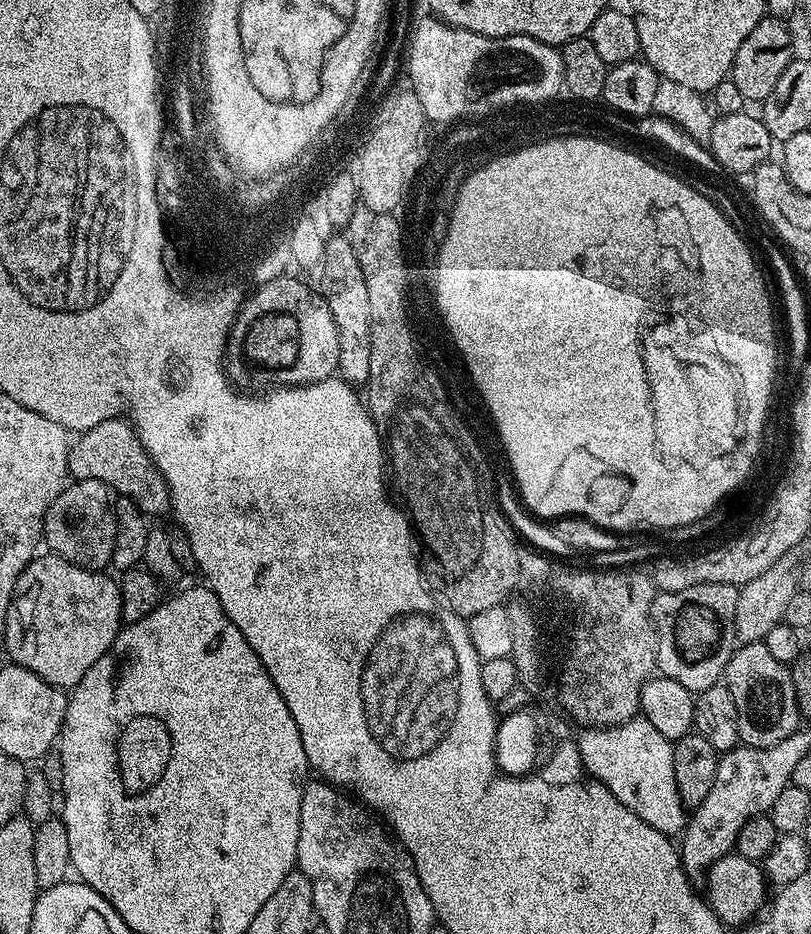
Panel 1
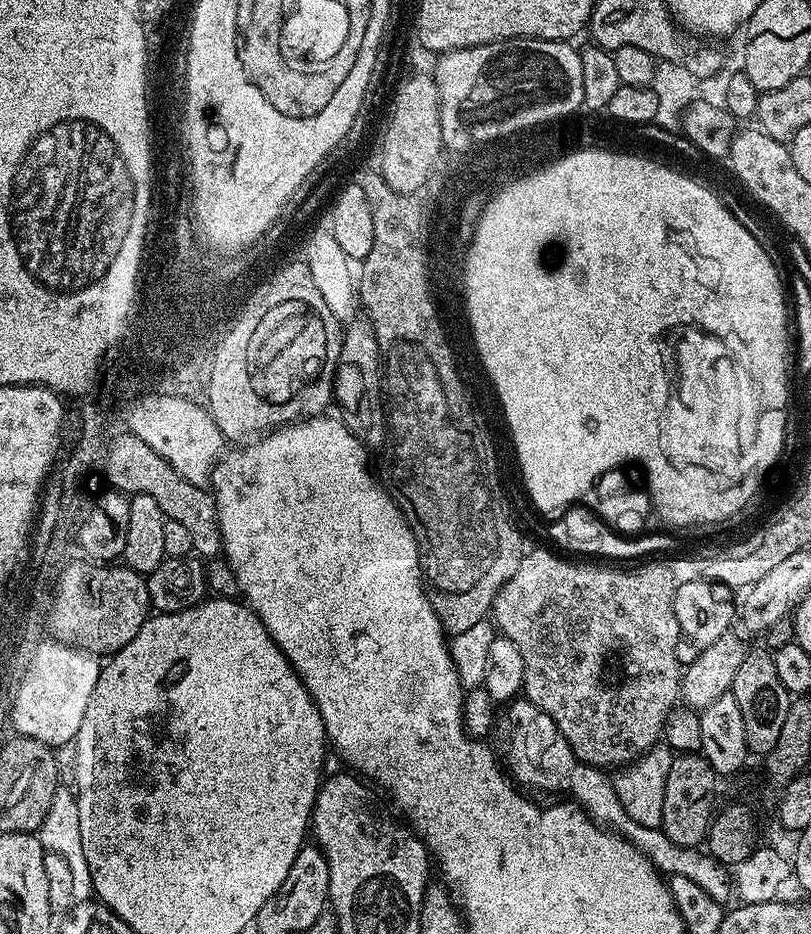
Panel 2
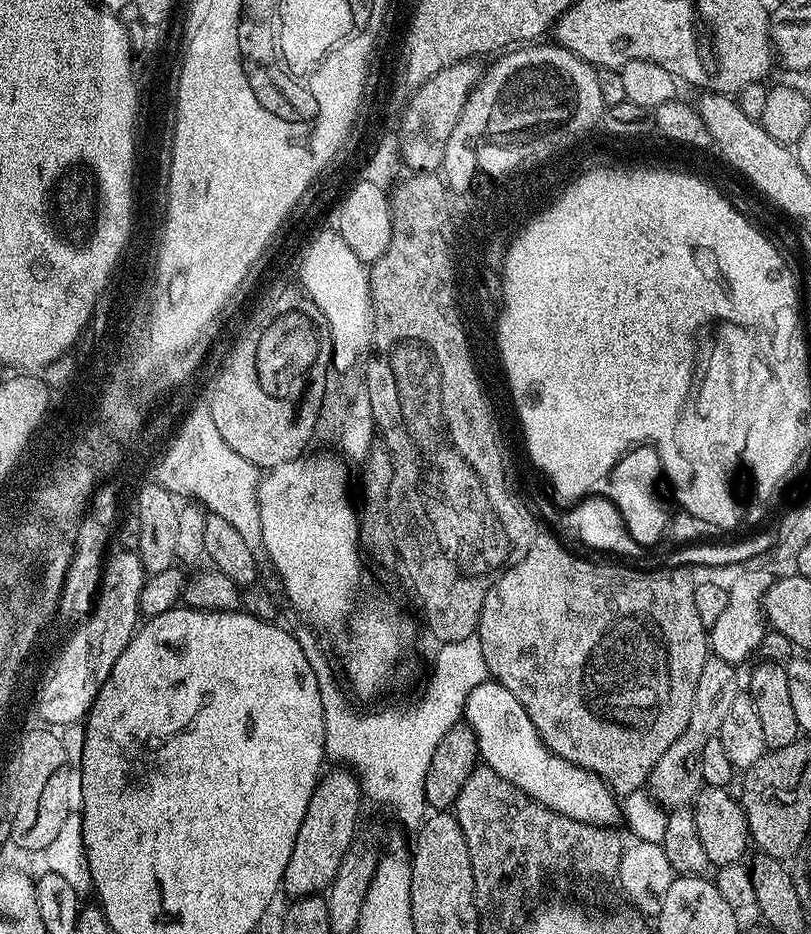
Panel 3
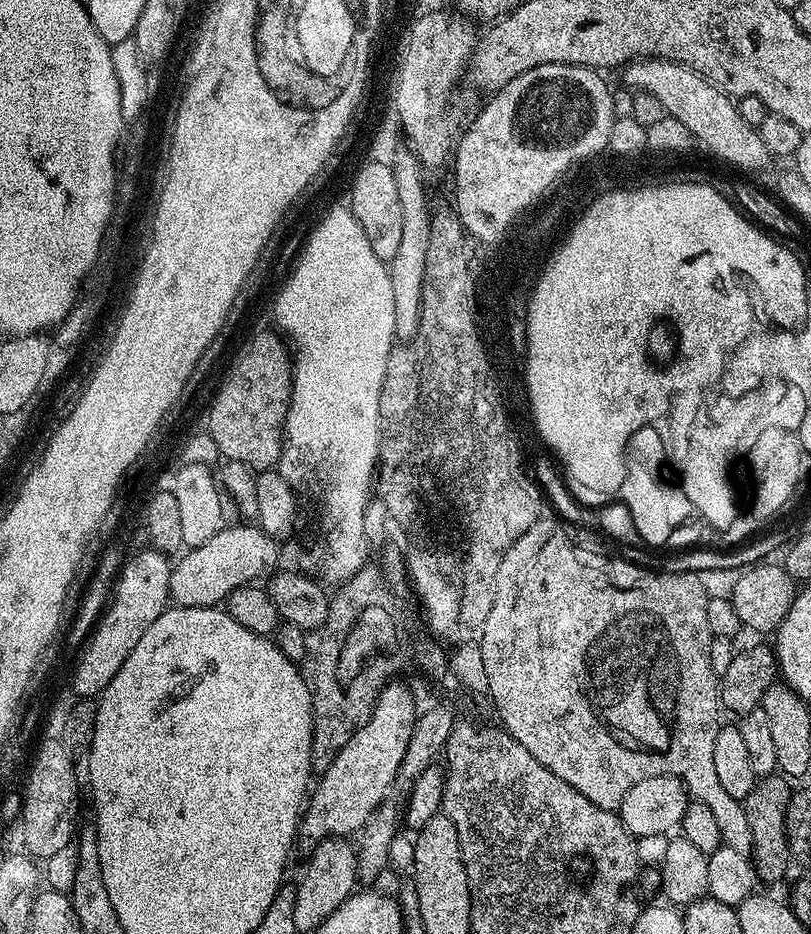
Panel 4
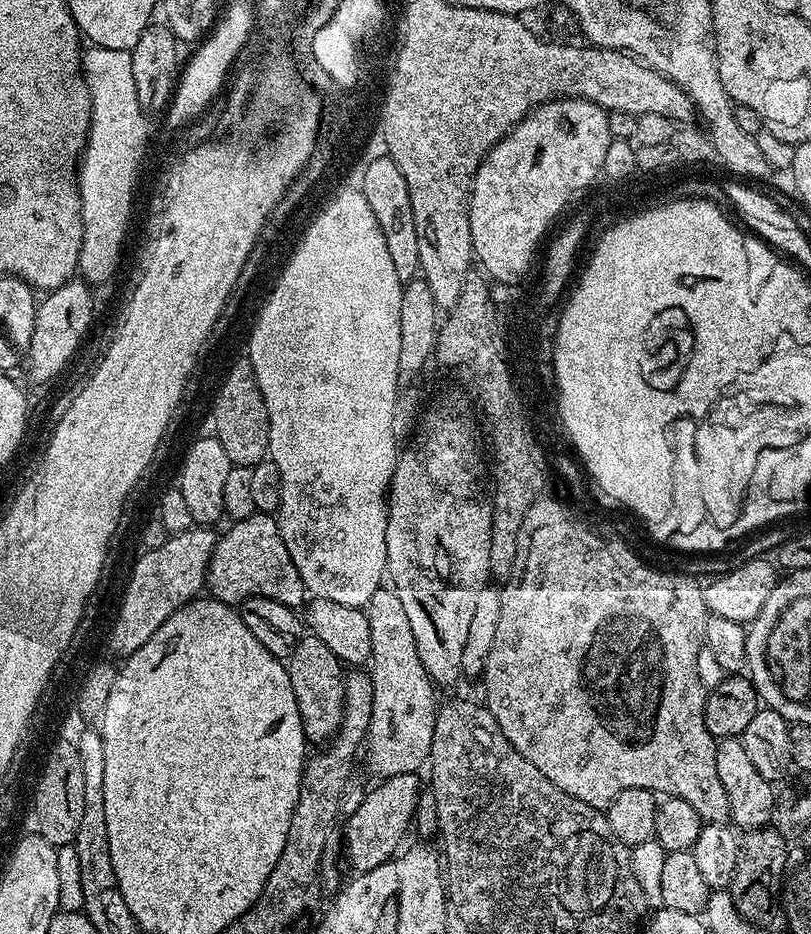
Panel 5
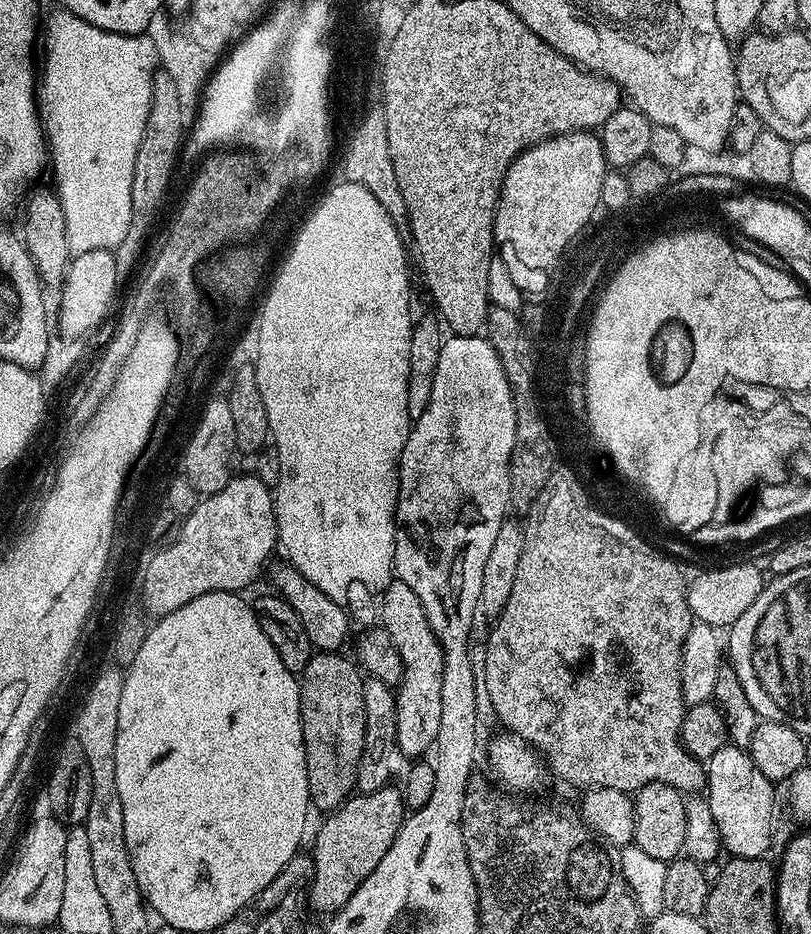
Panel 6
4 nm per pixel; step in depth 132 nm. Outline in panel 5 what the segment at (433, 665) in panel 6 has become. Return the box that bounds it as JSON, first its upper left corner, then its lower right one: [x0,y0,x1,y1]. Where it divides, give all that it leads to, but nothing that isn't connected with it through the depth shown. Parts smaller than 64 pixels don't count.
[366,586,438,778]

